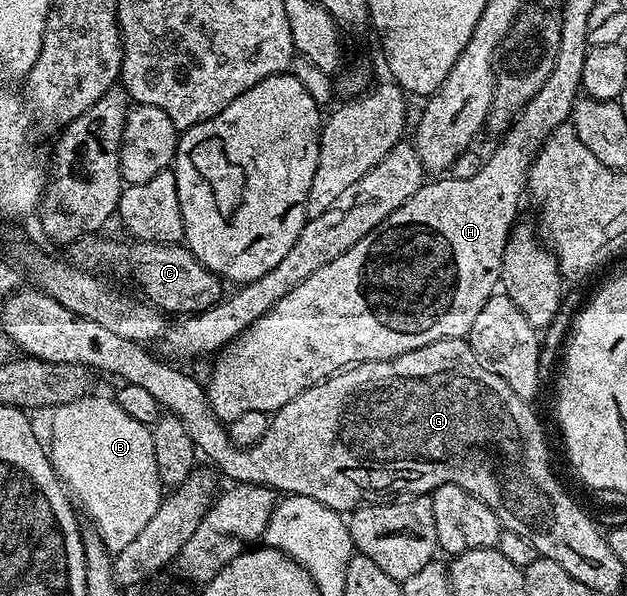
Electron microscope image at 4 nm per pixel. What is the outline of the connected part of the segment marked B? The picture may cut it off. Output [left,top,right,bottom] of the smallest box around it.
[47,393,163,553]

